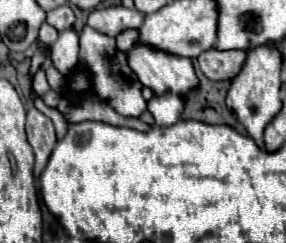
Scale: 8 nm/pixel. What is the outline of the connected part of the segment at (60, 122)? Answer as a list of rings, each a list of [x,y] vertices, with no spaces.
[[[34,99],[34,105],[46,115],[46,117],[50,117],[52,119],[52,123],[54,123],[54,127],[56,127],[56,135],[58,135],[58,139],[60,137],[64,137],[64,129],[68,127],[68,123],[66,123],[66,119],[56,111],[56,109],[50,109],[50,107],[46,107],[40,99]]]

